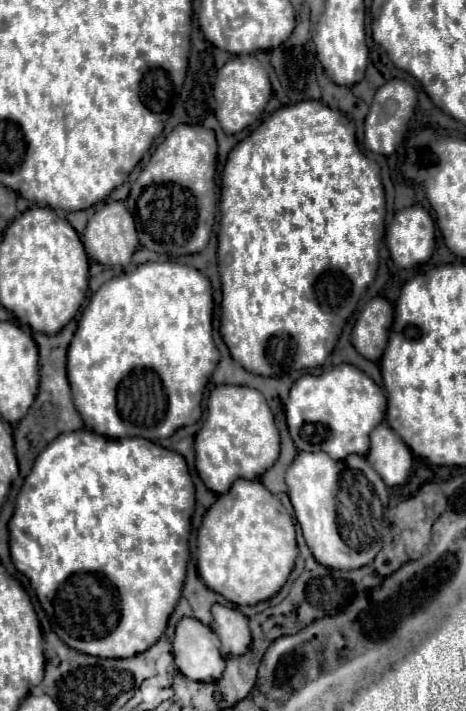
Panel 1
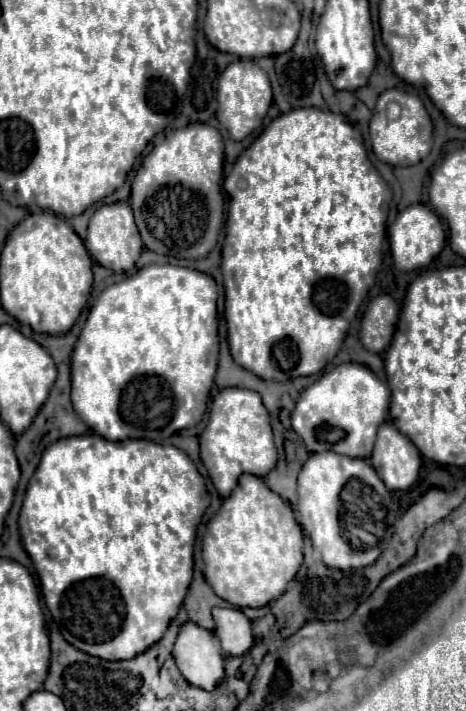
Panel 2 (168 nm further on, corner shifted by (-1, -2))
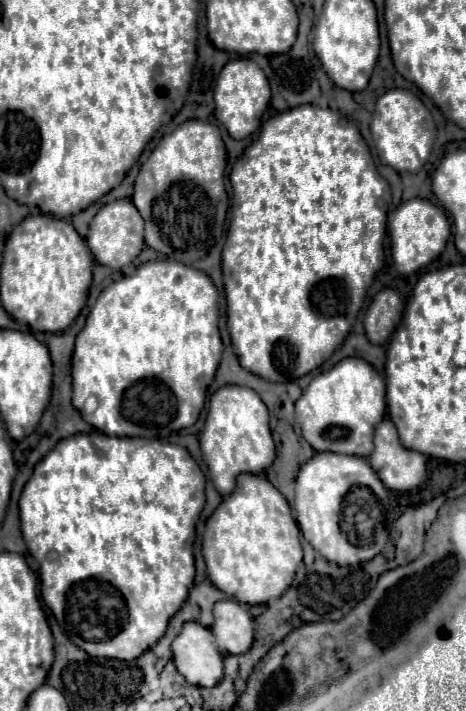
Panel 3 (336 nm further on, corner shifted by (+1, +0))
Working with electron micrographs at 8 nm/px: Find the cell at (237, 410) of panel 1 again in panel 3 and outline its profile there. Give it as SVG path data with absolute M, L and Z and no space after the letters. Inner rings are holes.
M222 386L210 398L210 408L200 432L202 458L210 478L222 496L234 490L234 480L240 472L262 474L274 462L274 440L268 428L268 408L262 398L246 386Z

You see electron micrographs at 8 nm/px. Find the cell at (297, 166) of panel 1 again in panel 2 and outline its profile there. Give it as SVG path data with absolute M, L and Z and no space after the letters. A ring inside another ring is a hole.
M296 108L288 114L274 118L256 138L252 148L242 152L224 180L224 190L228 192L228 220L226 220L226 238L222 246L222 276L226 291L226 326L228 326L228 344L232 358L244 370L260 376L262 380L286 382L298 376L310 376L320 372L340 350L350 322L356 318L356 312L362 300L368 294L368 288L374 284L376 272L382 264L382 242L386 238L386 216L382 212L386 182L368 160L362 134L354 124L348 124L346 116L334 114L320 108Z

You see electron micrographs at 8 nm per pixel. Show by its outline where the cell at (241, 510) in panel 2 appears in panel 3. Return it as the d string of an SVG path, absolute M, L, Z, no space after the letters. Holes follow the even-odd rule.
M240 474L236 480L236 490L222 500L214 514L206 522L206 536L202 540L202 556L206 562L206 572L210 582L224 594L236 598L242 604L266 604L272 598L280 598L282 592L292 584L294 572L302 562L300 530L292 518L292 510L286 498L258 474Z

